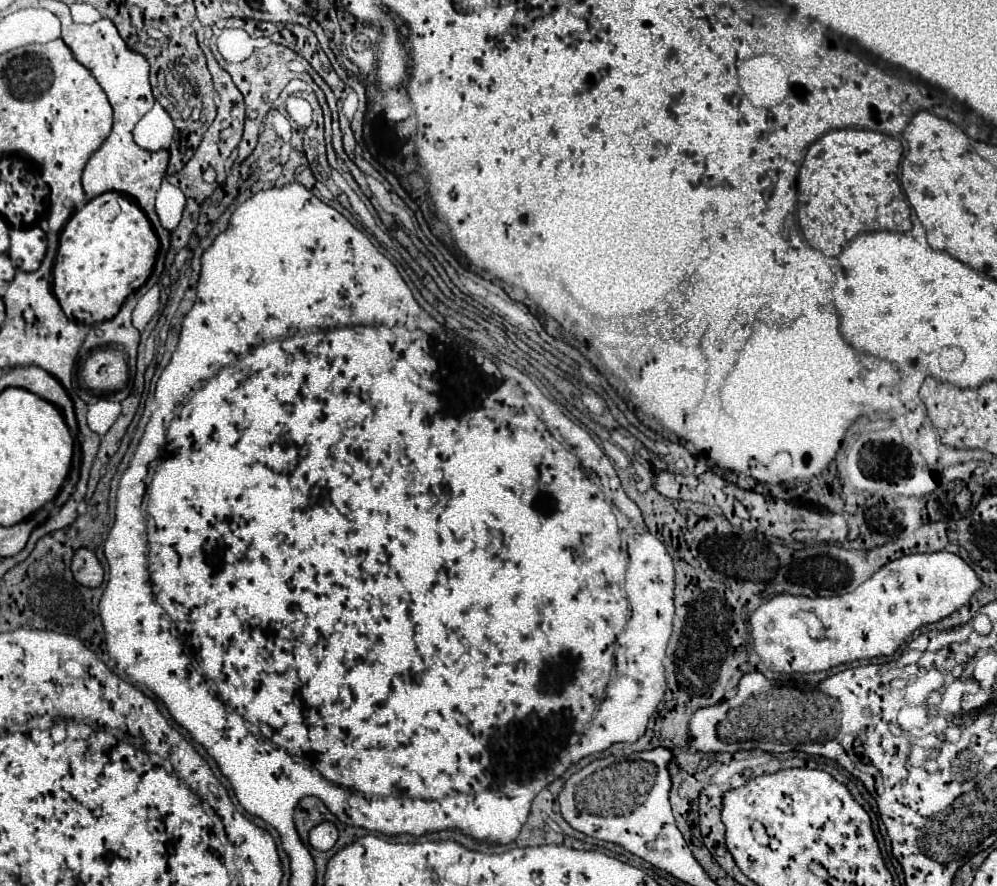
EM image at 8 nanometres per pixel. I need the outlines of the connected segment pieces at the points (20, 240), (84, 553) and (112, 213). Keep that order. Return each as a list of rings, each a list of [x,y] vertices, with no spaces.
[[[31,226],[25,230],[15,230],[11,234],[9,258],[17,270],[33,272],[41,266],[41,260],[47,250],[47,236],[39,226]]]
[[[79,548],[71,562],[71,572],[75,580],[83,586],[97,588],[103,582],[103,566],[97,560],[95,552],[89,548]]]
[[[105,192],[91,198],[79,212],[71,216],[67,226],[63,228],[53,268],[53,292],[67,316],[77,310],[87,310],[93,322],[109,320],[119,312],[129,294],[147,282],[158,252],[159,238],[139,204],[123,192]]]

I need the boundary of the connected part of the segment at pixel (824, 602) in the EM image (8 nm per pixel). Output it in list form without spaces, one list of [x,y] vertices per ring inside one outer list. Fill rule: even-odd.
[[[907,554],[887,562],[849,594],[829,598],[779,594],[767,600],[749,618],[755,652],[769,670],[783,674],[816,673],[861,658],[889,657],[917,628],[965,606],[981,586],[975,570],[957,554]]]

